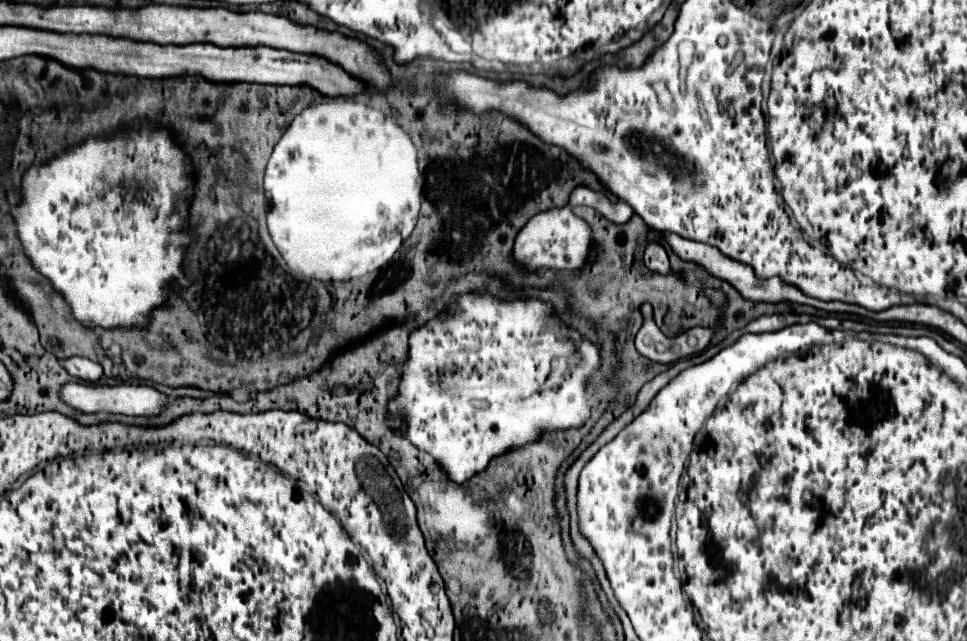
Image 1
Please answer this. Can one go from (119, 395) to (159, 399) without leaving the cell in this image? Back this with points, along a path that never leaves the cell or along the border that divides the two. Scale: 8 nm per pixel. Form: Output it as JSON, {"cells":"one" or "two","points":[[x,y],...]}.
{"cells":"one","points":[[139,402]]}

